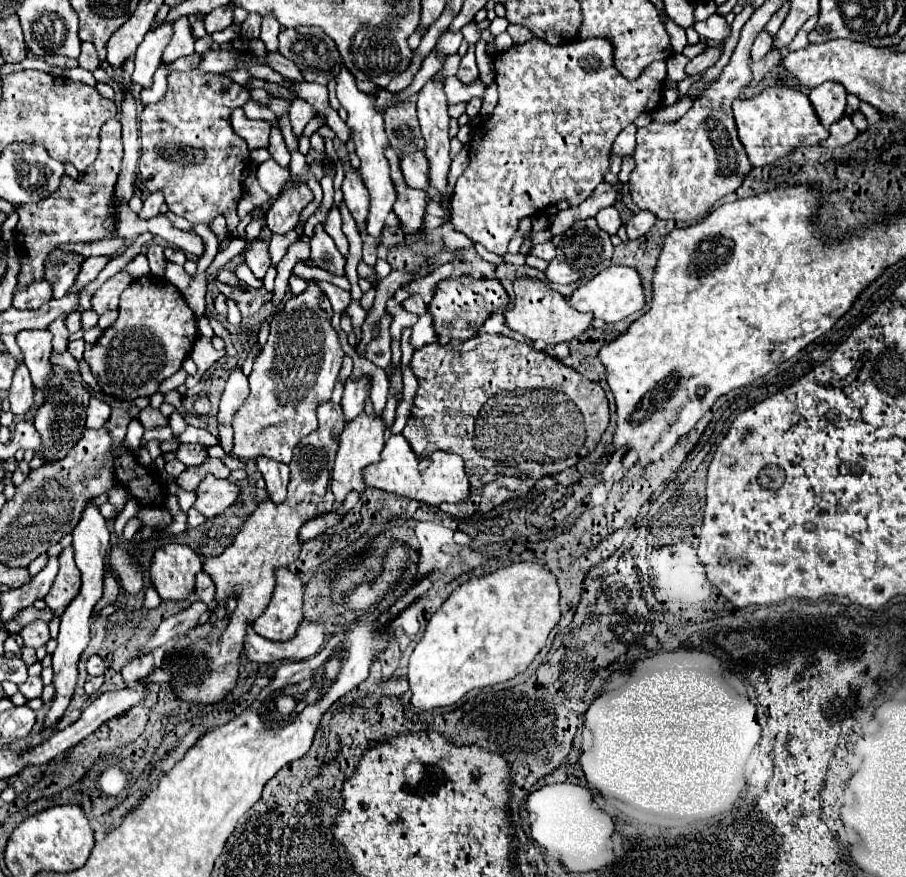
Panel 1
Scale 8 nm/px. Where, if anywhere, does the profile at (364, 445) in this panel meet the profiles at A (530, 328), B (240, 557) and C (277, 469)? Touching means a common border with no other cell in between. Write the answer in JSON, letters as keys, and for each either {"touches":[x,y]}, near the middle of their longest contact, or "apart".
{"A":"apart","B":{"touches":[332,466]},"C":"apart"}

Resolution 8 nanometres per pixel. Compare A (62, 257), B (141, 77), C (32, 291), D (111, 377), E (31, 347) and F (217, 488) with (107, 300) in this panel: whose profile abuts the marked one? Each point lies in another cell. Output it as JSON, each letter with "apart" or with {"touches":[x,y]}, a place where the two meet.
{"A":"apart","B":"apart","C":"apart","D":{"touches":[122,292]},"E":"apart","F":"apart"}

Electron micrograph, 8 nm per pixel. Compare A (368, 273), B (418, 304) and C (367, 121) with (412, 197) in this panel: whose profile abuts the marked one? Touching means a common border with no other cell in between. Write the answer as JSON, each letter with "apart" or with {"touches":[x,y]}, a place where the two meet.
{"A":"apart","B":"apart","C":{"touches":[391,177]}}

